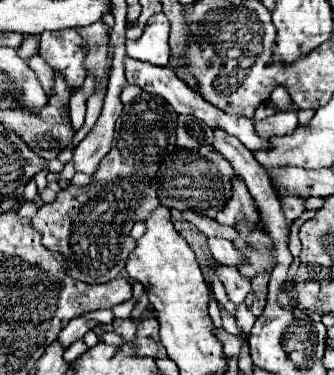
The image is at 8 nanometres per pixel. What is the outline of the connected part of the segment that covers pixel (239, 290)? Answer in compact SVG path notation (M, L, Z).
M219 265L215 271L217 271L217 277L221 279L221 283L225 283L227 295L233 303L239 305L249 297L251 283L249 283L249 279L243 279L237 269L231 269L227 265Z

